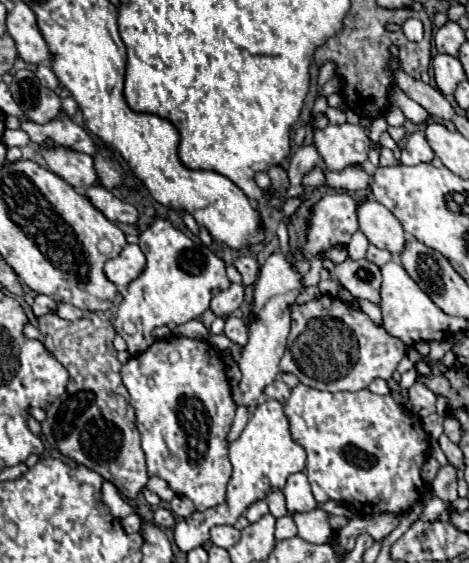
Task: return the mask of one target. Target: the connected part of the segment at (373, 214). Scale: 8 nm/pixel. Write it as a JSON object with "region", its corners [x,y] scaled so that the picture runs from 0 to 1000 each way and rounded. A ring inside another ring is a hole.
{"region":[[[776,355],[763,366],[763,398],[768,409],[780,416],[780,423],[789,426],[789,433],[806,440],[823,440],[836,451],[857,448],[866,433],[857,398],[810,359]]]}

